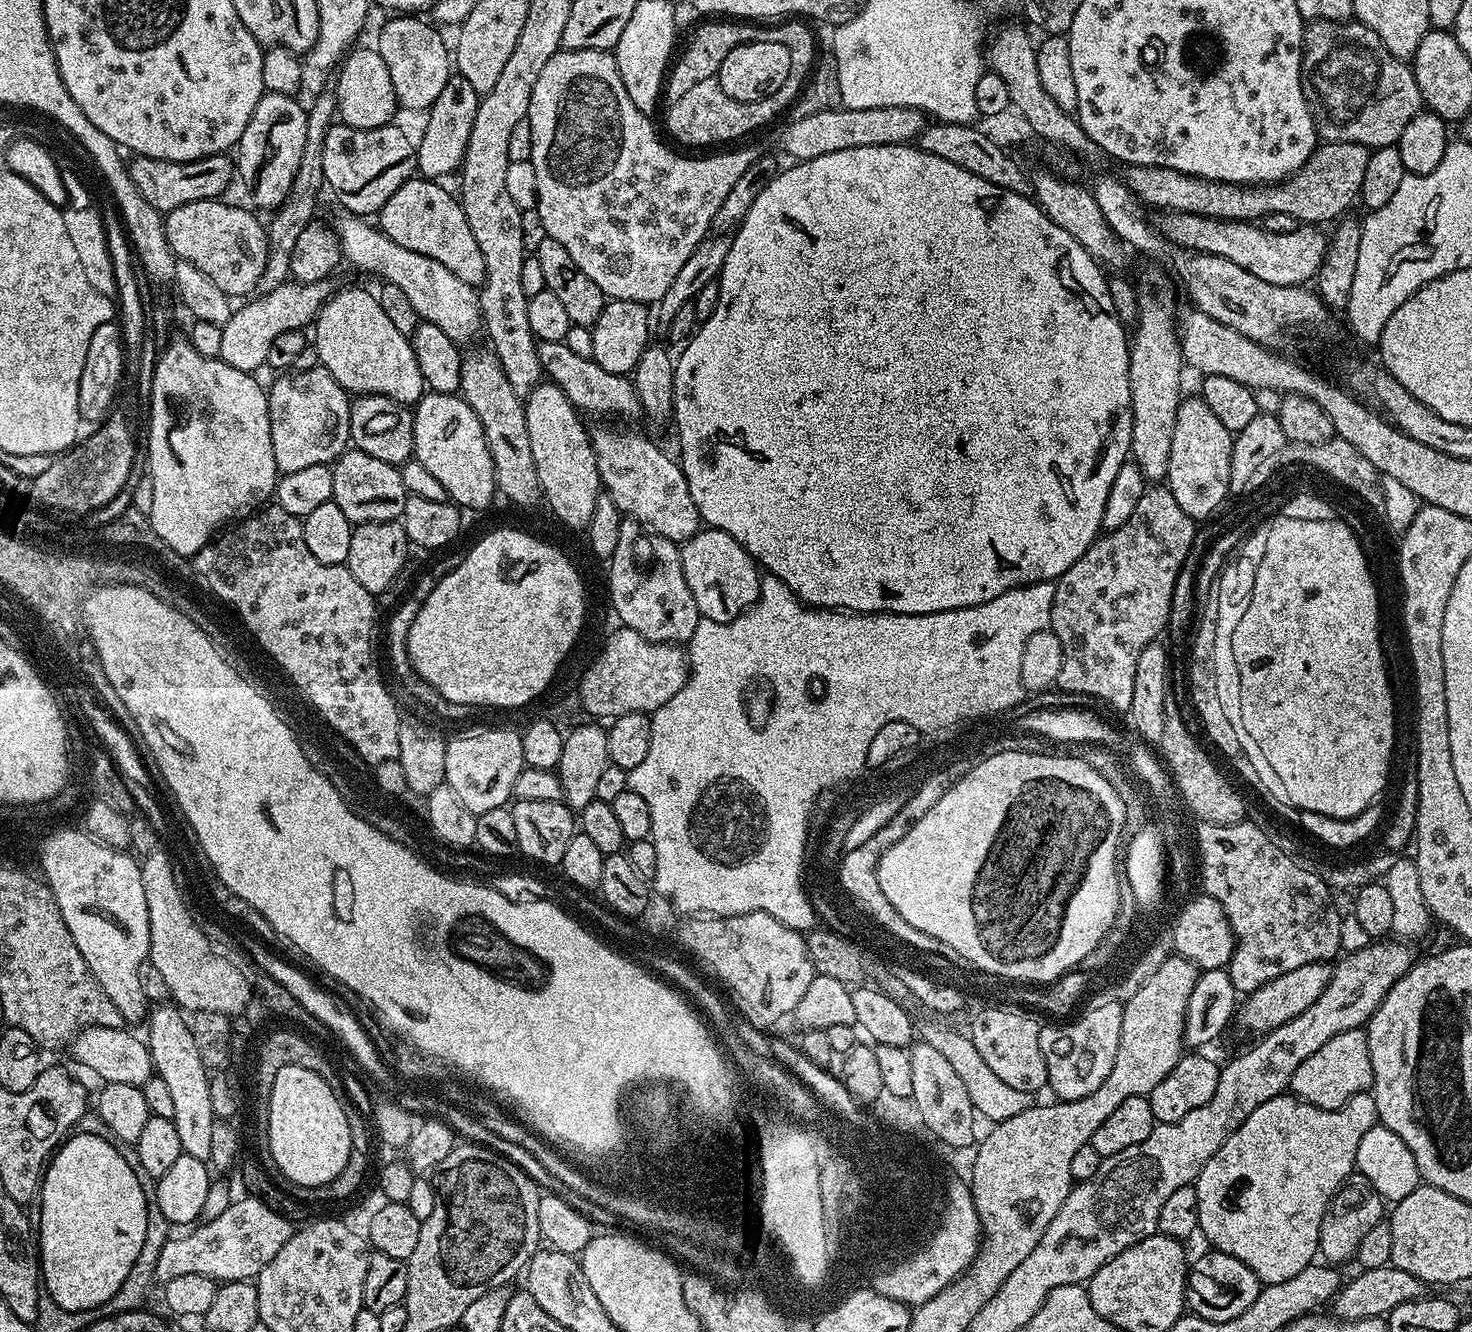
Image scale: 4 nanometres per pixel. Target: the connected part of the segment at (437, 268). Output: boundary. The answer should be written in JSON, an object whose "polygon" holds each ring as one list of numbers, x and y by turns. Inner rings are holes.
{"polygon":[[340,214,337,218,334,231,340,240,343,259,356,268,373,268,387,283,402,286,421,321,438,326,438,330,443,330,457,344,464,346,467,340,479,337,482,332,479,291,450,274,442,262,434,262,434,258,426,258,426,254,414,254,414,250,398,246,379,227,372,225,371,228,368,223,367,219,351,214]]}

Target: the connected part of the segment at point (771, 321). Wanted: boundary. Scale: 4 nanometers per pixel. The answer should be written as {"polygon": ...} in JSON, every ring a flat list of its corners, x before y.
{"polygon":[[891,144,891,145,890,145,890,146,858,146,858,147,857,147,857,148,851,148,851,149,850,149,850,150,838,150,838,151,837,151,837,152,835,152,835,153,834,153,834,154,822,154,822,155,821,155,821,156,819,156,819,157,818,157,818,158,810,158,810,159,809,159,809,160,802,160,802,161,799,161,799,162,796,162,796,163,793,163,793,165,794,165,794,166,793,166,793,168,788,168,788,169,786,169,786,170,785,170,785,172,784,172,784,169,783,169,783,170,780,170,780,171,777,171,777,173,776,173,776,175,775,175,775,176,773,176,773,177,772,177,772,179,771,179,771,180,769,180,769,181,768,181,768,185,767,185,767,186,765,186,765,187,764,187,764,189,763,189,763,190,762,190,762,194,758,194,758,198,754,198,754,206,750,206,750,210,746,210,746,214,745,214,745,215,744,215,744,218,743,218,743,220,741,220,741,221,740,221,740,223,739,223,739,225,738,225,738,227,737,227,737,228,736,228,736,229,735,229,735,232,734,232,734,235,733,235,733,236,732,236,732,237,731,237,731,242,732,242,732,245,731,245,731,246,730,246,730,250,729,250,729,251,728,251,728,253,727,253,727,254,726,254,726,262,725,262,725,263,724,263,724,268,723,268,723,270,721,270,721,271,720,271,720,275,719,275,719,277,718,277,718,281,719,281,719,283,720,283,720,297,719,297,719,298,718,298,718,302,717,302,717,308,716,308,716,309,715,309,715,310,714,310,714,312,713,312,713,313,712,313,712,314,711,314,711,315,710,315,710,318,709,318,709,319,708,319,708,320,707,320,707,321,705,321,705,322,704,322,704,323,701,323,701,324,700,324,700,325,699,325,699,327,697,327,697,329,696,329,696,331,695,331,695,332,693,332,693,333,692,333,692,335,691,335,691,337,690,337,690,339,689,339,689,340,688,340,688,341,687,341,687,343,685,343,685,344,684,344,684,345,683,345,683,348,684,348,684,347,685,347,685,348,684,348,684,353,682,353,682,354,681,354,681,356,679,356,679,355,677,355,677,356,676,356,676,357,675,357,675,360,674,360,674,363,675,363,675,366,676,366,676,369,675,369,675,370,674,370,674,402,673,402,673,403,672,403,672,407,673,407,673,409,674,409,674,421,675,421,675,420,676,420,676,432,677,432,677,434,678,434,678,435,680,435,680,456,679,456,679,455,678,455,678,463,679,463,679,465,680,465,680,467,681,467,681,468,683,468,683,469,684,469,684,477,685,477,685,478,686,478,686,482,687,482,687,483,688,483,688,485,689,485,689,486,690,486,690,498,694,498,694,506,698,506,698,514,699,514,699,515,700,515,700,519,701,519,701,521,703,521,703,523,704,523,704,524,705,524,705,525,707,525,707,527,710,527,710,528,717,528,717,529,718,529,718,530,722,530,722,531,723,531,723,532,728,532,728,533,729,533,729,534,730,534,730,538,734,538,734,542,738,542,738,543,739,543,739,544,741,544,741,546,742,546,742,547,743,547,743,548,744,548,744,549,745,549,745,550,747,550,747,551,748,551,748,552,749,552,749,554,750,554,750,555,752,555,752,559,753,559,753,560,755,560,755,561,756,561,756,563,757,563,757,565,759,565,759,567,760,567,760,568,761,568,761,569,763,569,763,571,764,571,764,572,765,572,765,573,767,573,767,575,770,575,770,576,777,576,777,577,778,577,778,579,780,579,780,580,781,580,781,581,782,581,782,582,786,582,786,586,790,586,790,590,791,590,791,591,792,591,792,593,794,593,794,595,795,595,795,596,796,596,796,597,798,597,798,598,799,598,799,600,800,600,800,601,801,601,801,602,802,602,802,603,803,603,803,604,806,604,806,605,809,605,809,606,811,606,811,607,813,607,813,608,826,608,826,609,829,609,829,610,839,610,839,611,841,611,841,612,862,612,862,613,865,613,865,614,871,614,871,613,874,613,874,612,893,612,893,613,894,613,894,614,910,614,910,615,911,615,911,616,913,616,913,615,914,615,914,614,934,614,934,613,935,613,935,612,945,612,945,611,946,611,946,610,954,610,954,609,955,609,955,608,969,608,969,607,970,607,970,606,978,606,978,605,979,605,979,604,981,604,981,603,982,603,982,602,990,602,990,601,991,601,991,600,993,600,993,599,994,599,994,598,998,598,998,597,999,597,999,596,1001,596,1001,595,1002,595,1002,594,1006,594,1006,593,1007,593,1007,592,1009,592,1009,590,1011,590,1011,589,1012,589,1012,588,1022,588,1022,587,1025,587,1025,586,1027,586,1027,585,1030,585,1030,584,1040,584,1040,583,1041,583,1041,582,1042,582,1042,581,1043,581,1043,580,1051,580,1051,581,1053,581,1053,582,1055,582,1055,581,1057,581,1057,580,1059,580,1059,578,1060,578,1060,576,1061,576,1061,575,1062,575,1062,574,1066,574,1066,570,1070,570,1070,566,1074,566,1074,562,1078,562,1078,558,1082,558,1082,554,1086,554,1086,550,1087,550,1087,549,1088,549,1088,548,1089,548,1089,546,1091,546,1091,544,1092,544,1092,543,1094,543,1094,541,1095,541,1095,540,1096,540,1096,539,1098,539,1098,537,1099,537,1099,536,1100,536,1100,535,1101,535,1101,532,1102,532,1102,514,1103,514,1103,513,1104,513,1104,511,1105,511,1105,510,1106,510,1106,498,1107,498,1107,497,1108,497,1108,495,1109,495,1109,494,1110,494,1110,486,1114,486,1114,478,1115,478,1115,476,1117,476,1117,474,1118,474,1118,470,1119,470,1119,469,1120,469,1120,468,1121,468,1121,466,1123,466,1123,464,1124,464,1124,463,1125,463,1125,462,1126,462,1126,461,1127,461,1127,460,1128,460,1128,459,1129,459,1129,456,1130,456,1130,453,1131,453,1131,451,1132,451,1132,403,1131,403,1131,402,1130,402,1130,362,1129,362,1129,361,1128,361,1128,346,1129,346,1129,343,1130,343,1130,336,1129,336,1129,333,1128,333,1128,332,1127,332,1127,331,1126,331,1126,326,1125,326,1125,325,1124,325,1124,323,1122,323,1122,321,1120,321,1120,320,1119,320,1119,318,1118,318,1118,317,1117,317,1117,316,1116,316,1116,312,1115,312,1115,308,1114,308,1114,306,1112,306,1112,305,1111,305,1111,296,1110,296,1110,290,1109,290,1109,289,1108,289,1108,280,1107,280,1107,279,1106,279,1106,276,1103,276,1103,274,1104,274,1104,275,1105,275,1105,273,1104,273,1104,272,1103,272,1103,271,1102,271,1102,268,1101,268,1101,265,1099,265,1099,264,1097,264,1097,263,1096,263,1096,261,1095,261,1095,260,1093,260,1093,259,1092,259,1092,256,1091,256,1091,255,1090,255,1090,254,1086,254,1086,250,1082,250,1082,246,1078,246,1078,242,1074,242,1074,238,1070,238,1070,234,1066,234,1066,230,1062,230,1062,226,1054,226,1054,222,1050,222,1050,218,1046,218,1046,214,1045,214,1045,213,1044,213,1044,212,1043,212,1043,211,1042,211,1042,210,1041,210,1041,209,1040,209,1040,206,1039,206,1039,204,1037,204,1037,203,1036,203,1036,201,1035,201,1035,199,1033,199,1033,197,1032,197,1032,196,1023,196,1023,195,1022,195,1022,194,1014,194,1014,193,1013,193,1013,192,1011,192,1011,191,1010,191,1010,190,1002,190,1002,186,994,186,994,182,986,182,986,178,978,178,978,174,970,174,970,170,962,170,962,169,961,169,961,168,959,168,959,167,958,167,958,166,954,166,954,162,946,162,946,158,938,158,938,157,937,157,937,156,935,156,935,155,934,155,934,154,926,154,926,153,925,153,925,152,923,152,923,151,922,151,922,149,921,149,921,148,919,148,919,146,913,146,913,145,912,145,912,144]]}

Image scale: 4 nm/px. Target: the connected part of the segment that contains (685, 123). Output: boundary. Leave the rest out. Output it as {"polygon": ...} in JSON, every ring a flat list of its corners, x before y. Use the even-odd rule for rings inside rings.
{"polygon":[[713,78,703,80,702,82,694,82,694,87,686,94,682,94,682,98,671,101,668,108,668,132,680,144,689,144,692,148,704,148,707,144,724,144,720,146,728,146,731,140,740,140,743,136,748,136,751,132,756,132,759,128,768,128,773,123,770,117,764,116,764,112,760,112,760,101,768,104,768,96,762,98,758,102,738,102,734,98,730,98,730,94,726,94,726,90,722,90,719,79]]}

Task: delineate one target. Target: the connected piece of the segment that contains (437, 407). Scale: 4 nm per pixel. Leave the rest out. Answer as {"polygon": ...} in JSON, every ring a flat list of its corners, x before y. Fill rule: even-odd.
{"polygon":[[425,391,414,406,412,429,414,458,442,482,451,503,467,510,484,508,492,499,497,499,494,464,486,446,482,422,478,422,478,414,470,410,463,396]]}

